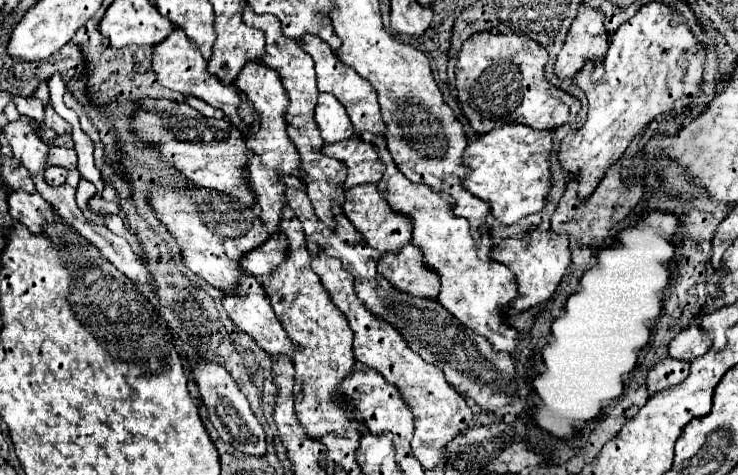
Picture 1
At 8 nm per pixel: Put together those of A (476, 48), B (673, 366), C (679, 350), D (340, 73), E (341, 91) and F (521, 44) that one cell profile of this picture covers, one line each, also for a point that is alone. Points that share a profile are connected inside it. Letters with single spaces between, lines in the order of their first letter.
A F
B
C
D E

